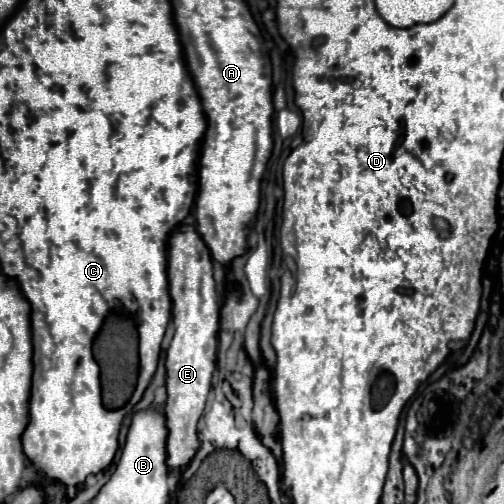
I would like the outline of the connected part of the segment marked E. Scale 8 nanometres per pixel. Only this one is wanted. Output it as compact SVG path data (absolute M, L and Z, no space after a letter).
M180 226L170 238L168 252L168 282L172 298L172 322L176 326L176 332L166 352L168 398L162 410L168 426L166 464L174 472L186 470L200 448L198 420L204 414L206 398L212 388L212 374L216 370L218 302L210 264L210 252L198 232L192 226Z

